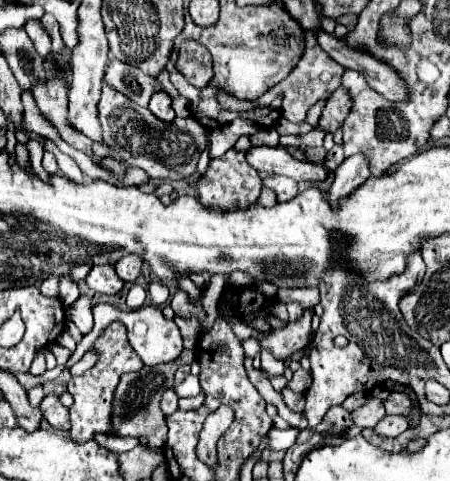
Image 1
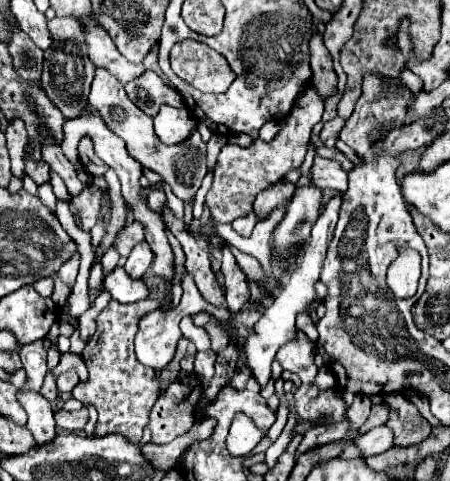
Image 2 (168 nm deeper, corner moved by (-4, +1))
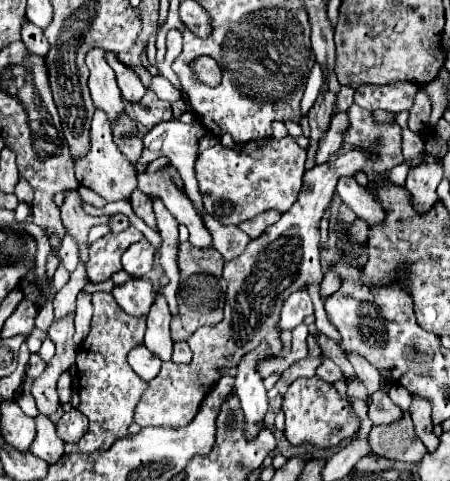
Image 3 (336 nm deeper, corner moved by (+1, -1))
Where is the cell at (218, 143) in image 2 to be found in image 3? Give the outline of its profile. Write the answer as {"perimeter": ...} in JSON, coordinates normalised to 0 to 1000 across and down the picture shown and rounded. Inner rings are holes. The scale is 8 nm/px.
{"perimeter":[[[404,503],[396,528],[396,553],[400,553],[400,603],[396,603],[400,653],[382,661],[378,690],[387,711],[413,711],[440,682],[480,678],[493,665],[498,603],[502,603],[502,586],[493,578],[498,536],[476,511],[431,516],[422,503]]]}

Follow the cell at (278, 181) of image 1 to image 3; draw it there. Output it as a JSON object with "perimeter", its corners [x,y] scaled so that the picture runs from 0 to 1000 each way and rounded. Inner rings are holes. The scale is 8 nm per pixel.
{"perimeter":[[[591,437],[591,441],[573,445],[569,453],[560,453],[560,457],[551,457],[551,462],[538,462],[533,474],[538,474],[556,495],[573,495],[573,491],[587,482],[587,474],[600,470],[600,466],[609,466],[609,462],[618,462],[622,449],[627,449],[627,445],[622,445],[618,437]]]}

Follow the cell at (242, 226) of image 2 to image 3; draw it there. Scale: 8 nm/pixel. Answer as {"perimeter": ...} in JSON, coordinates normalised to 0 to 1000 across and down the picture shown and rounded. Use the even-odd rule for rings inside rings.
{"perimeter":[[[453,445],[453,466],[471,486],[476,516],[498,532],[502,545],[524,536],[547,516],[547,507],[556,503],[556,495],[529,470],[520,470],[520,474],[493,470],[471,449],[458,449],[458,445]]]}

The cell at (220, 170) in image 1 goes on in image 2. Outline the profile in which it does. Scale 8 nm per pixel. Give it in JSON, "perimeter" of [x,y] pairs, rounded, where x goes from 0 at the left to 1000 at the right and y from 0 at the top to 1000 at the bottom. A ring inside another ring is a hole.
{"perimeter":[[[687,175],[673,200],[660,204],[647,237],[638,241],[638,258],[602,295],[567,291],[553,308],[536,308],[527,299],[500,299],[478,341],[473,387],[460,399],[460,428],[469,437],[473,457],[518,462],[536,449],[549,449],[562,437],[562,416],[580,395],[633,374],[638,358],[669,349],[669,341],[678,337],[691,266],[713,249],[713,237],[718,237],[718,208]]]}

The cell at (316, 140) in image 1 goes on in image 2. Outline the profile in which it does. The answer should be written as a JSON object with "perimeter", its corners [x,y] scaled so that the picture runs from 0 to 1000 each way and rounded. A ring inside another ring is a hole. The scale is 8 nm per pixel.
{"perimeter":[[[753,241],[740,245],[740,249],[731,249],[731,254],[722,258],[722,266],[713,270],[713,291],[722,295],[727,287],[749,287],[749,283],[753,283],[753,270],[762,266],[762,254],[767,254],[767,249],[753,245]]]}

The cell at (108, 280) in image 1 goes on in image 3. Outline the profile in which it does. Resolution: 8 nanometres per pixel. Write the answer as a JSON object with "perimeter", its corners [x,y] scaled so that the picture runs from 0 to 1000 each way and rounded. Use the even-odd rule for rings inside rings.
{"perimeter":[[[307,578],[284,582],[280,590],[262,590],[249,603],[262,636],[284,649],[289,657],[320,657],[333,644],[333,632],[342,628],[342,603],[338,590]]]}

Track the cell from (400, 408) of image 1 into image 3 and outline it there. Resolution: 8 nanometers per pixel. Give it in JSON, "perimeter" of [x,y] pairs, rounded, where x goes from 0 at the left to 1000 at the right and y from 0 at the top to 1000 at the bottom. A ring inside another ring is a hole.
{"perimeter":[[[907,857],[871,881],[831,886],[822,898],[822,927],[831,944],[884,960],[929,960],[951,940],[938,915],[924,906]]]}

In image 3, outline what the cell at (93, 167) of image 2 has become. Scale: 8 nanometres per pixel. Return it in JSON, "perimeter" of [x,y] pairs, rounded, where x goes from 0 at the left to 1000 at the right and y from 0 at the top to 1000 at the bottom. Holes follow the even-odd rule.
{"perimeter":[[[213,227],[204,262],[200,262],[200,312],[169,333],[169,370],[182,387],[209,395],[213,403],[222,403],[231,416],[276,416],[280,407],[289,407],[302,395],[302,358],[293,349],[293,341],[284,337],[284,328],[267,316],[267,308],[253,299],[249,289],[249,266],[236,235],[229,229]],[[204,358],[222,358],[218,366],[196,366]],[[187,362],[187,366],[182,366]]]}

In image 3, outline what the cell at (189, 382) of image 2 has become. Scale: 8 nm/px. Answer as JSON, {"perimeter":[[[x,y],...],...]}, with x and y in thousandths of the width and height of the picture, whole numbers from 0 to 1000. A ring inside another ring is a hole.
{"perimeter":[[[827,299],[818,312],[778,312],[711,345],[689,349],[676,362],[671,395],[649,432],[631,441],[613,466],[596,470],[582,491],[556,499],[556,507],[529,536],[502,545],[493,570],[507,586],[498,665],[476,682],[440,682],[440,690],[431,690],[431,699],[418,707],[418,719],[431,732],[422,757],[360,757],[360,769],[342,790],[333,790],[333,807],[320,815],[311,840],[302,844],[298,869],[311,886],[404,890],[422,881],[440,861],[440,848],[458,819],[489,790],[484,769],[493,761],[524,761],[529,748],[547,732],[556,732],[556,723],[573,719],[582,703],[600,707],[604,740],[622,732],[627,715],[622,703],[609,699],[609,674],[618,674],[618,644],[627,640],[636,615],[644,615],[644,607],[658,607],[658,599],[671,599],[671,590],[689,590],[693,624],[711,624],[707,590],[720,578],[707,520],[711,462],[742,407],[742,383],[751,366],[787,366],[822,324],[840,320],[840,308],[844,299]]]}

